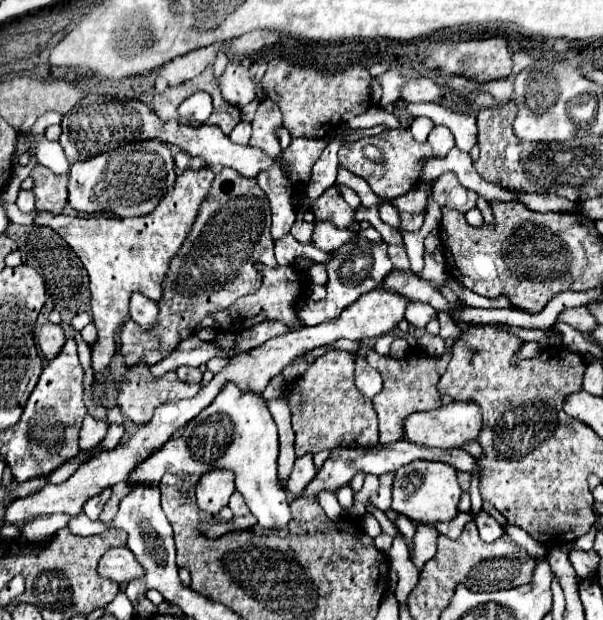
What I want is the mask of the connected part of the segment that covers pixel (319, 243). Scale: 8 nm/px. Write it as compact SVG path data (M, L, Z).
M315 220L315 232L313 232L313 244L317 248L321 248L323 252L335 252L339 250L343 244L349 244L351 240L355 240L359 234L355 230L341 230L335 228L333 224L323 224Z

